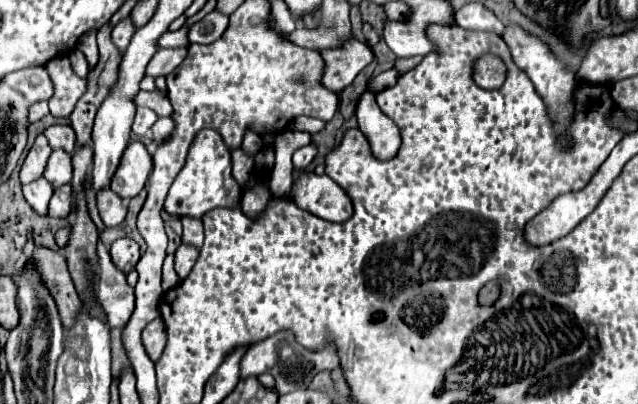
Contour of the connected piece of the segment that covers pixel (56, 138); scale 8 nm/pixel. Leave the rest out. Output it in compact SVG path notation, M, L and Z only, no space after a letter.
M60 124L50 126L50 128L46 128L44 136L48 138L52 148L62 148L66 152L74 152L74 138L76 136L70 126L60 126Z

